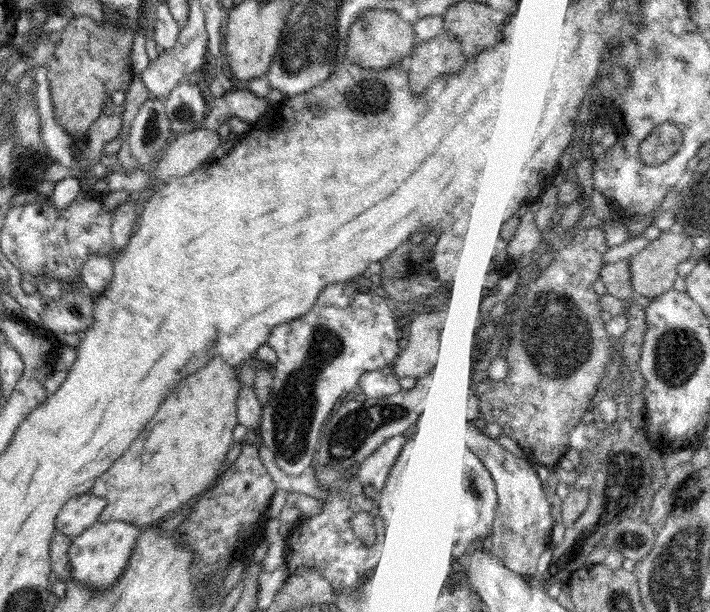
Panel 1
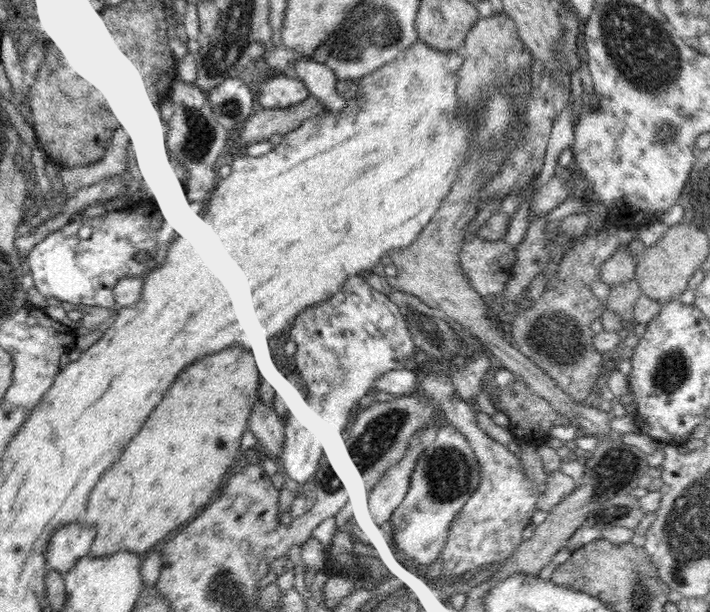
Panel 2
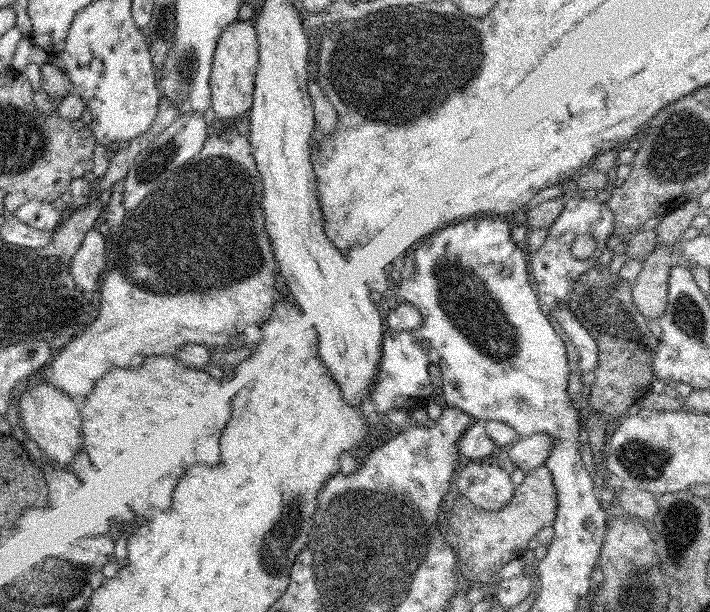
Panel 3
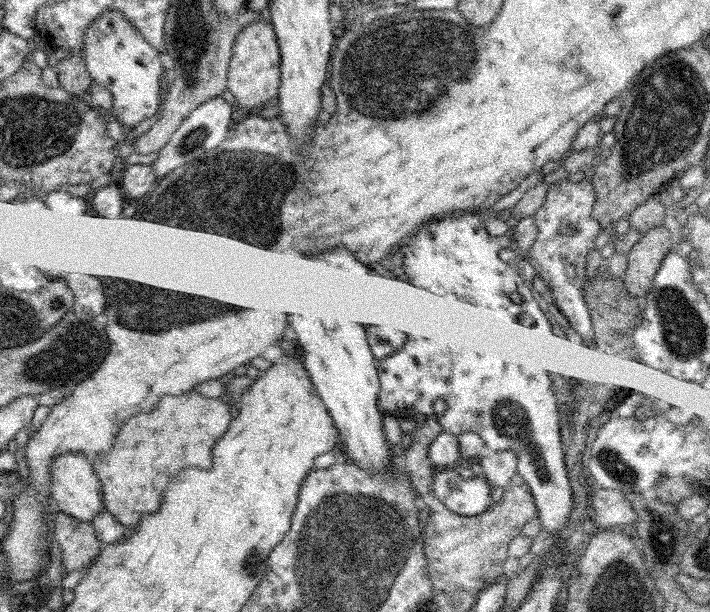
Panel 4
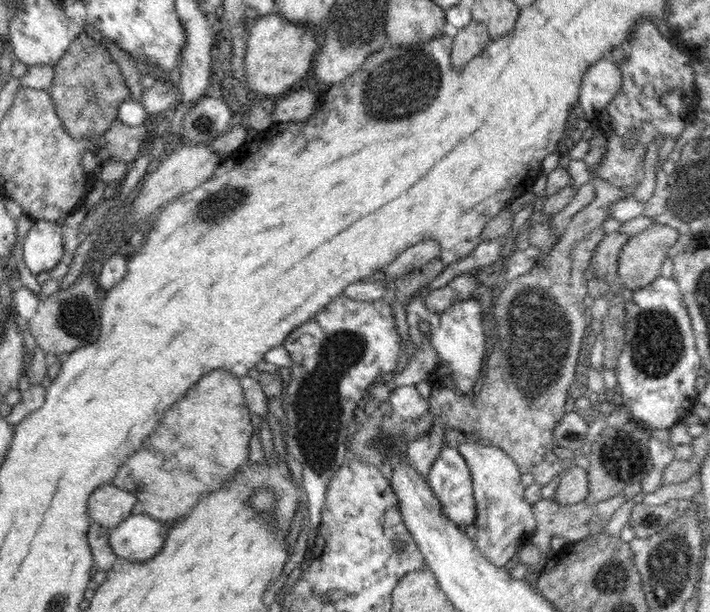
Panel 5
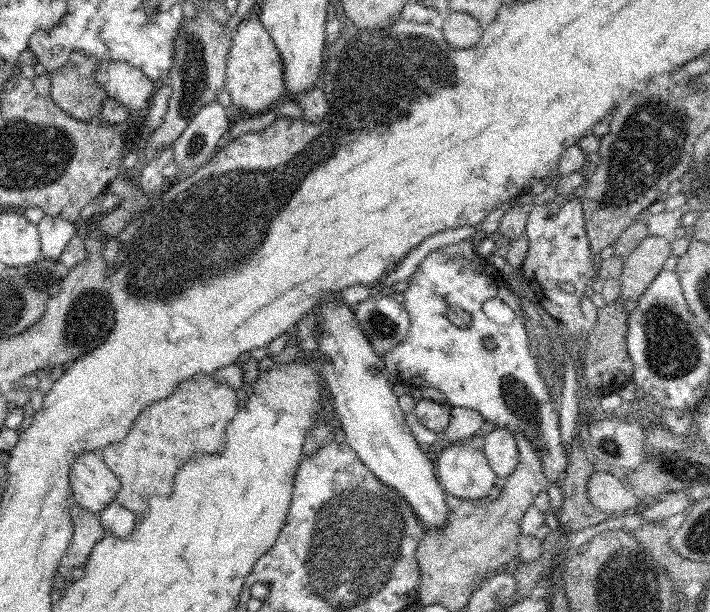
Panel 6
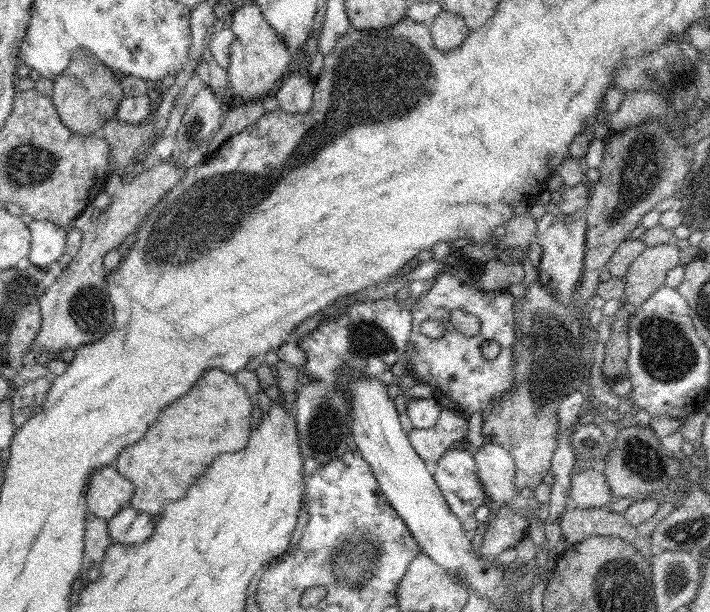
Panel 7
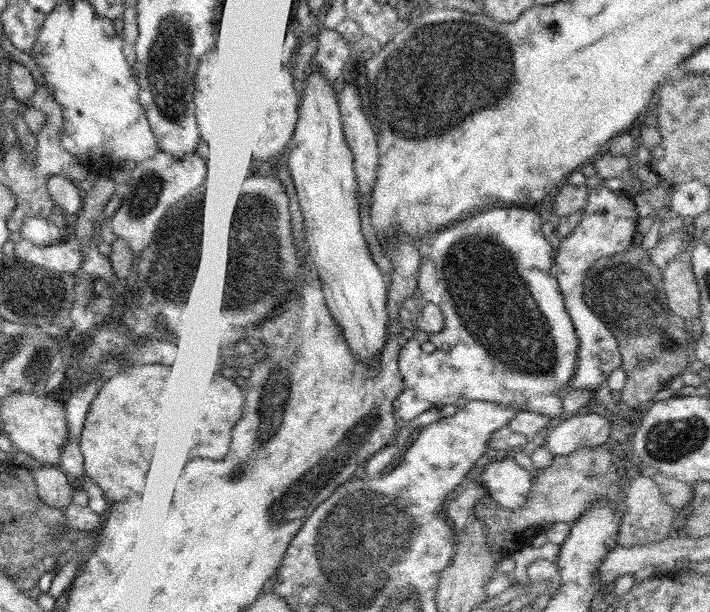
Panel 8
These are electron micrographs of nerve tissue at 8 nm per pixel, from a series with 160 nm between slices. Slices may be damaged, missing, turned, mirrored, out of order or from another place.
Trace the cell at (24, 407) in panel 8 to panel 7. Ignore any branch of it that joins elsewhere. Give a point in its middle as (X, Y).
(108, 493)

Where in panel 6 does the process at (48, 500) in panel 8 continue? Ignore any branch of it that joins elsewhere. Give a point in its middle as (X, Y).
(87, 529)

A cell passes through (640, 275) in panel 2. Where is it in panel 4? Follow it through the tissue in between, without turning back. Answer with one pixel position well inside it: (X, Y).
(644, 259)

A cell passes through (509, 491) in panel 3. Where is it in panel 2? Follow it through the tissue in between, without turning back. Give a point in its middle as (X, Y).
(445, 478)

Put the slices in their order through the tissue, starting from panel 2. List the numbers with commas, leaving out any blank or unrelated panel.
2, 1, 5, 7, 6, 4, 3, 8

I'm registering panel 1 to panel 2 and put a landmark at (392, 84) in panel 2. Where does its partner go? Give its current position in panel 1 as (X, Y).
(333, 113)

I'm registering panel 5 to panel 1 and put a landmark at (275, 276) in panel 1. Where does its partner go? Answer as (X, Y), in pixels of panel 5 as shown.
(286, 276)

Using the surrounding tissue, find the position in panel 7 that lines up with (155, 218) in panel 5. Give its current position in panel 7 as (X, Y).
(149, 219)

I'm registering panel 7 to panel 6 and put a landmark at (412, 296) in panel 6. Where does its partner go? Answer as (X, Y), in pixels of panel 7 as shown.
(421, 298)

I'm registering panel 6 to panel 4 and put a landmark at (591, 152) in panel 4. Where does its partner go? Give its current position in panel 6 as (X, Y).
(586, 168)

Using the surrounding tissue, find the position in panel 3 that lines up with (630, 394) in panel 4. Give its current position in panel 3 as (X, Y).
(643, 396)

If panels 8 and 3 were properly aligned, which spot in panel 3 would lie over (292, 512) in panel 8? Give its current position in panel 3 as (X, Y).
(293, 530)

